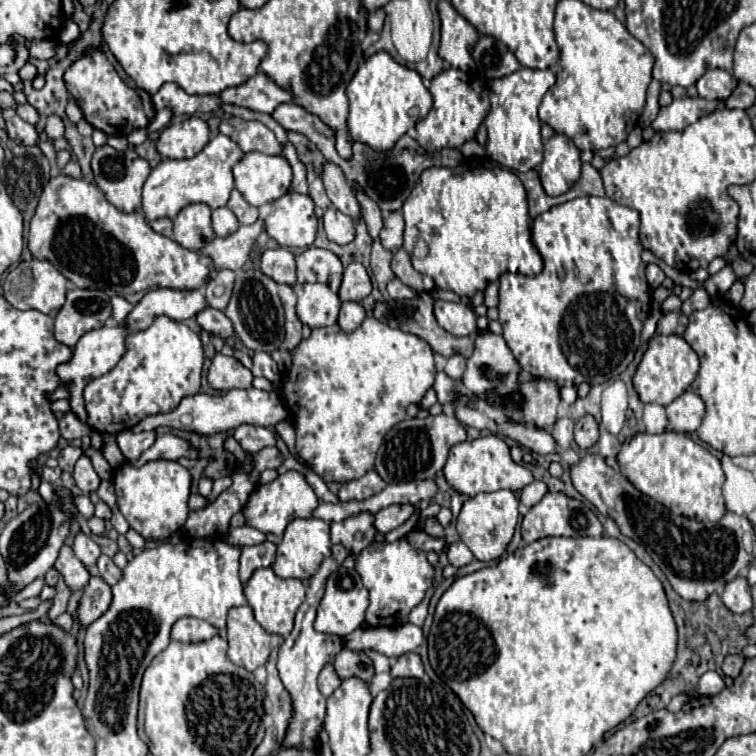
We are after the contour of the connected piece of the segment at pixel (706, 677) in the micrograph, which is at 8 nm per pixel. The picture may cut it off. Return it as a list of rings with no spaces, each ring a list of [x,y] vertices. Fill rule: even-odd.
[[[708,671],[700,677],[698,683],[698,695],[716,695],[724,689],[724,681],[716,671]]]

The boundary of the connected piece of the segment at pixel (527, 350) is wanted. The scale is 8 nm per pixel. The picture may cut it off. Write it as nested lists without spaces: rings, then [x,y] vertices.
[[[578,197],[578,199],[566,201],[562,205],[556,205],[550,211],[546,211],[546,213],[542,213],[532,220],[531,239],[534,245],[538,247],[542,259],[544,259],[544,269],[542,269],[542,273],[534,276],[525,276],[520,273],[503,274],[499,278],[499,302],[497,306],[499,311],[498,321],[502,323],[506,345],[512,351],[518,365],[522,367],[522,371],[526,371],[530,375],[554,379],[560,387],[572,387],[572,385],[576,387],[584,381],[588,381],[590,385],[598,385],[598,383],[606,383],[610,379],[616,379],[632,363],[634,353],[640,345],[642,325],[644,325],[644,321],[648,317],[648,311],[650,311],[650,287],[648,287],[646,275],[644,275],[646,265],[640,259],[642,245],[640,245],[640,239],[638,239],[638,227],[640,227],[640,213],[636,209],[618,205],[608,197]]]

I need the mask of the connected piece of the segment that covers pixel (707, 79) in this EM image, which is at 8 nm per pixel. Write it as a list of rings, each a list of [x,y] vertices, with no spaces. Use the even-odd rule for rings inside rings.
[[[710,69],[696,83],[698,95],[704,99],[710,99],[710,101],[716,101],[716,99],[726,101],[732,95],[732,91],[736,89],[736,85],[738,83],[736,83],[734,75],[726,69]]]

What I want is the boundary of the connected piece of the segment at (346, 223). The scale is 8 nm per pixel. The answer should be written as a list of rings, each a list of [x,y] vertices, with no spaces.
[[[328,207],[324,217],[322,217],[322,223],[324,223],[324,231],[328,235],[330,241],[338,243],[338,245],[346,245],[354,239],[354,223],[348,215],[340,213],[336,207]]]

